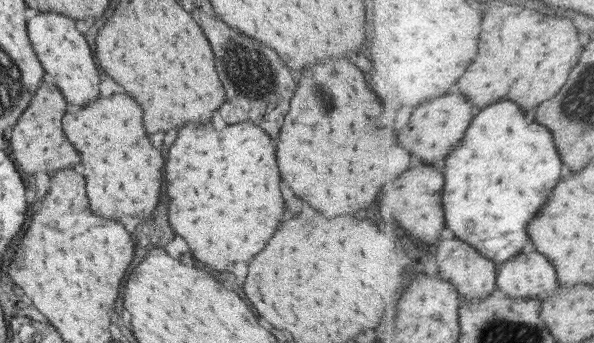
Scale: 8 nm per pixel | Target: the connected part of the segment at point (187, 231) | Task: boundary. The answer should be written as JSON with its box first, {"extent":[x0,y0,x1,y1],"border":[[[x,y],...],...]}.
{"extent":[165,122,285,272],"border":[[[249,122],[231,124],[223,130],[215,130],[213,126],[183,126],[169,150],[169,160],[165,164],[167,192],[169,198],[177,202],[169,206],[171,228],[175,234],[185,238],[193,256],[209,270],[223,272],[237,260],[249,262],[269,242],[285,212],[281,202],[281,180],[277,174],[279,168],[275,162],[275,148],[271,138],[259,126]]]}

